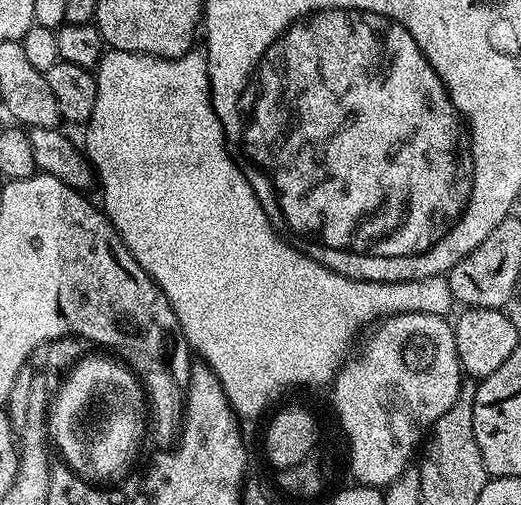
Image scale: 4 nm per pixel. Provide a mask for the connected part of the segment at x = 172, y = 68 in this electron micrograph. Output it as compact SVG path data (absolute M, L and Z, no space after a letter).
M193 48L180 58L155 58L153 54L105 49L104 55L100 58L100 65L94 71L98 100L94 100L94 112L83 127L85 130L82 149L98 179L98 190L100 186L101 192L104 193L102 209L111 220L113 228L120 233L126 248L130 248L134 260L138 260L144 271L152 275L152 279L162 288L166 300L170 300L189 347L199 357L201 354L204 357L201 359L212 369L214 376L218 376L232 409L241 419L247 420L258 417L283 392L284 386L316 386L319 382L331 383L336 371L349 357L348 349L351 348L356 333L363 326L368 328L377 320L389 318L391 314L406 312L447 315L448 309L454 306L454 299L447 277L423 278L413 282L359 282L356 278L342 276L328 266L314 261L283 237L280 231L272 226L268 214L262 208L256 195L255 185L236 167L235 160L231 158L233 155L225 139L224 129L212 107L212 87L208 84L208 60L201 51L199 54L198 50Z

